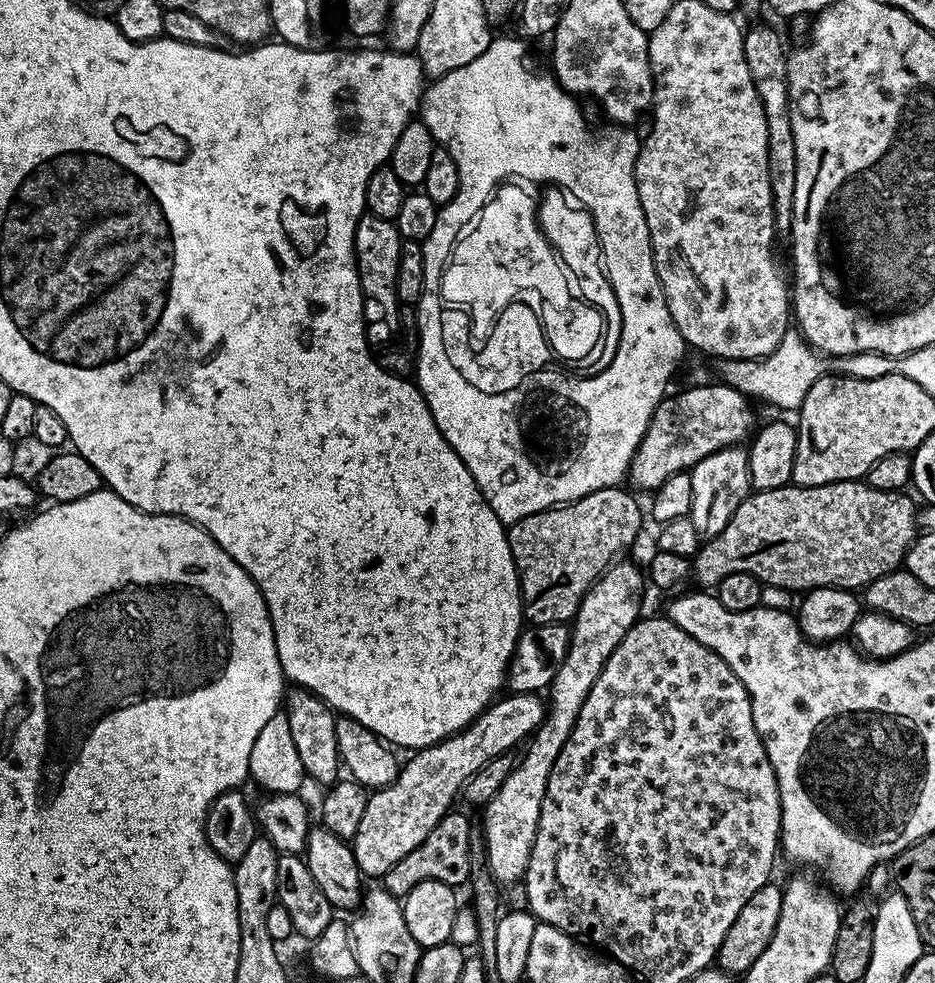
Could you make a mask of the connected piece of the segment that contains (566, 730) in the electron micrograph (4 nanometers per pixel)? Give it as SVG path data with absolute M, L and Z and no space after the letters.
M622 561L613 563L588 589L583 602L580 603L579 610L572 619L566 658L548 687L548 695L550 694L551 698L548 700L548 713L545 715L543 723L525 745L527 748L523 758L519 759L500 790L483 807L484 820L480 828L484 837L485 863L497 883L504 884L504 882L514 881L517 883L523 879L524 872L528 869L529 858L532 857L533 844L537 838L538 818L541 817L542 799L545 798L550 770L553 769L558 754L565 748L565 744L576 725L577 716L581 712L582 703L589 696L594 682L598 680L602 666L609 660L610 654L617 649L618 643L622 642L622 638L641 617L640 608L644 584L646 588L645 575L641 567L639 570L636 565Z

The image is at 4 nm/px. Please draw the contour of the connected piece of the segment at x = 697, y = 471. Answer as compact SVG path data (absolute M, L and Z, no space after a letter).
M739 445L723 448L700 459L690 471L692 498L689 516L700 538L712 539L726 528L734 511L751 493L748 451Z

